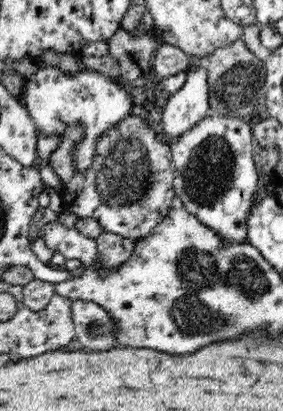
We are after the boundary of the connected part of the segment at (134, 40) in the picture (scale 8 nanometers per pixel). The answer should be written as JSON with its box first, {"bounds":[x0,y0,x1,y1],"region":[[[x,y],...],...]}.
{"bounds":[107,28,162,82],"region":[[[122,28],[107,43],[109,54],[119,62],[122,74],[120,81],[129,82],[152,71],[152,56],[162,41],[155,34],[130,34]]]}

